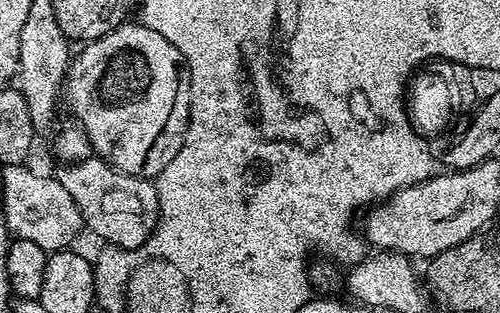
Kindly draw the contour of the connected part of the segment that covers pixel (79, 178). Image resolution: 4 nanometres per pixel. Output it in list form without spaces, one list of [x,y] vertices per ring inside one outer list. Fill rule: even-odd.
[[[91,157],[84,161],[68,163],[60,167],[56,178],[62,187],[70,193],[79,212],[83,226],[92,233],[98,231],[99,235],[110,239],[126,239],[124,233],[128,225],[140,229],[140,239],[144,233],[151,234],[148,227],[155,229],[159,220],[157,189],[149,178],[128,176],[118,172],[103,158]],[[116,229],[118,233],[112,233]]]

